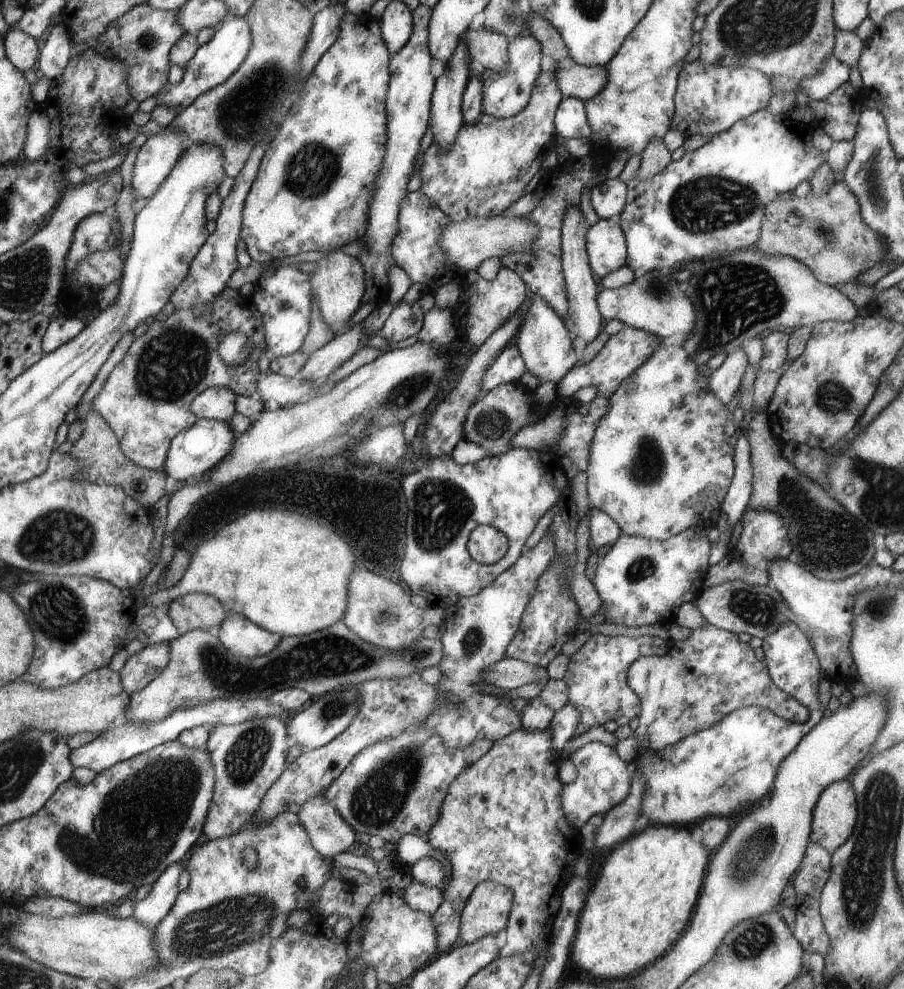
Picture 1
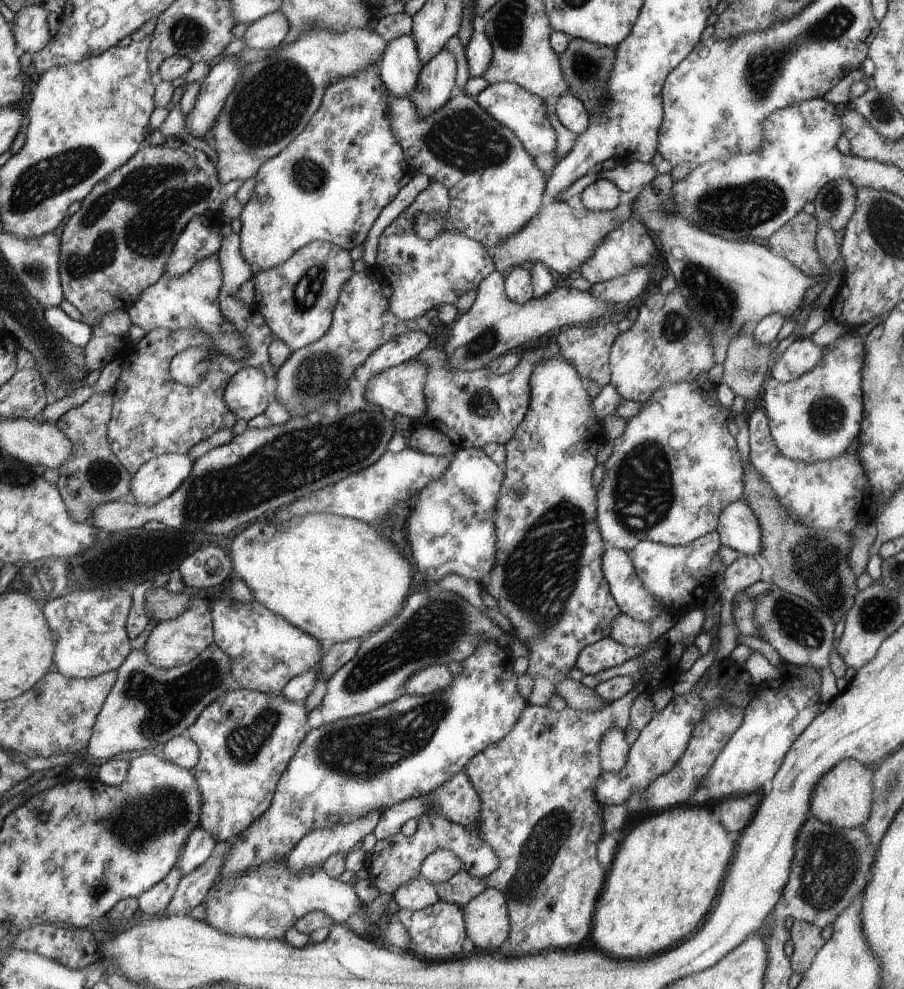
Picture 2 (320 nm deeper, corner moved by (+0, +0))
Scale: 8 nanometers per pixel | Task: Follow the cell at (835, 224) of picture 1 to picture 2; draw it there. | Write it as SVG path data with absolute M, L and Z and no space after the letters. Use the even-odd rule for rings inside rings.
M800 211L784 223L764 244L810 277L826 274L816 248L817 220L814 215Z

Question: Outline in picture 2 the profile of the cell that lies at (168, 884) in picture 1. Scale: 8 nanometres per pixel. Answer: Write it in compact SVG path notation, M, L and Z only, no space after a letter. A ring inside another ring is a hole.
M205 828L193 831L185 842L180 862L176 864L183 872L183 876L196 870L212 854L216 844L218 844L217 838Z

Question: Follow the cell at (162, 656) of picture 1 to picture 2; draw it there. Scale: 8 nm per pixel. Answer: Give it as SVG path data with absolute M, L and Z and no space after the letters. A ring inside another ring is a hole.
M190 595L190 598L190 608L184 610L176 618L158 623L146 640L143 651L147 654L147 658L157 667L167 669L194 661L204 649L207 649L213 643L213 620L210 620L210 608L208 608L208 604L198 597L198 595Z

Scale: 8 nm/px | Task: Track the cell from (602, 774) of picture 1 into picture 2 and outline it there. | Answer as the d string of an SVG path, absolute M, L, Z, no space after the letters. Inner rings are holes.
M608 729L600 744L599 757L602 759L603 772L618 773L627 764L628 742L625 731L620 729Z

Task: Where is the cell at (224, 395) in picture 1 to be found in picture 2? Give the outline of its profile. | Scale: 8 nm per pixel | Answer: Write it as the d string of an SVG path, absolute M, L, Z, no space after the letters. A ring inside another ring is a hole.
M244 367L228 381L223 397L238 419L248 422L267 409L266 379L262 368Z

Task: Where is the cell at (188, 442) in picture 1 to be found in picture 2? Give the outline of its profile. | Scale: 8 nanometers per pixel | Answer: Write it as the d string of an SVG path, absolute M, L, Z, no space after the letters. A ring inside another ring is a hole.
M166 453L151 458L132 477L128 499L155 505L168 498L190 476L195 462L190 454Z

